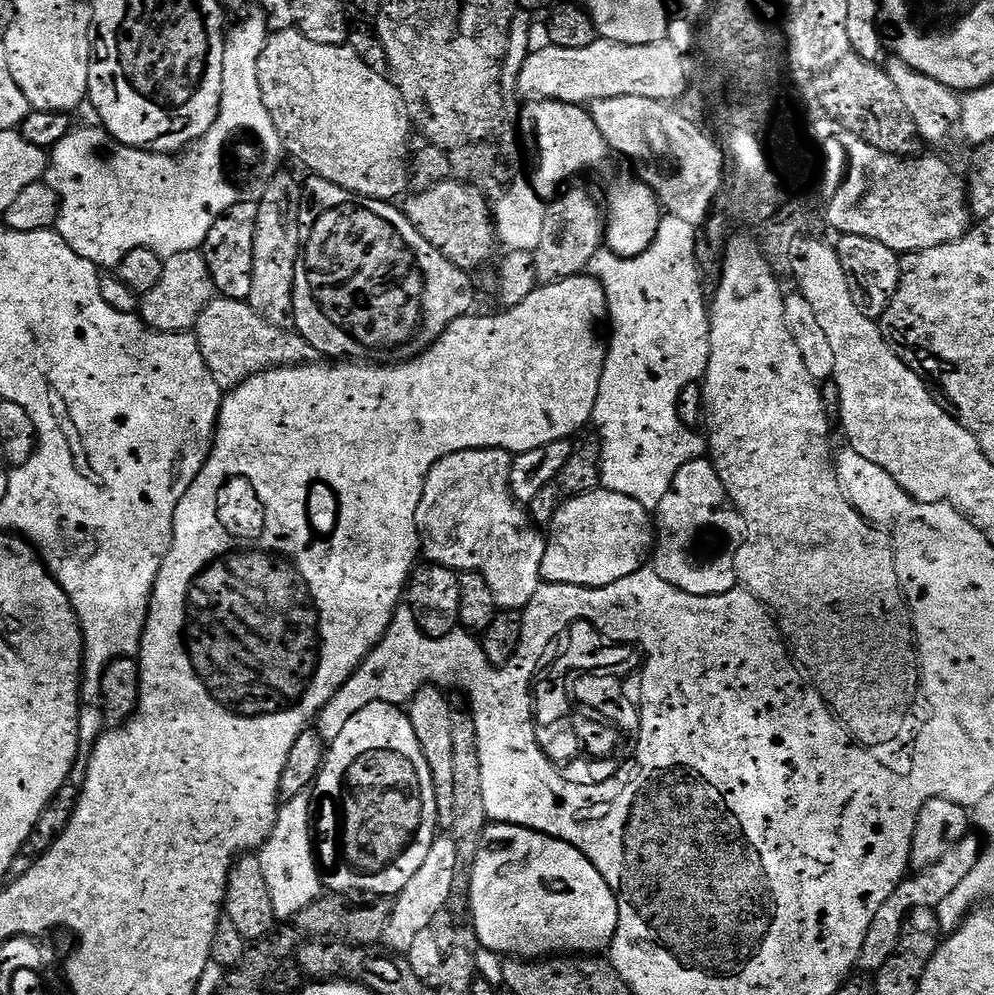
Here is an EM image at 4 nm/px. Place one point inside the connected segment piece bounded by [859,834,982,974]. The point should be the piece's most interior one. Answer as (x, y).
(930, 886)

